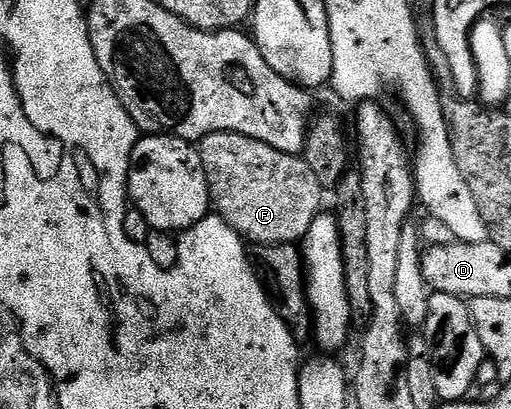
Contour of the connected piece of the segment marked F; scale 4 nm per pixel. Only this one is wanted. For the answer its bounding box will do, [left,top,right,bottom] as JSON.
[197,133,325,246]

